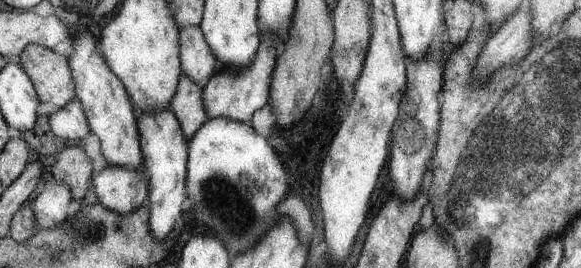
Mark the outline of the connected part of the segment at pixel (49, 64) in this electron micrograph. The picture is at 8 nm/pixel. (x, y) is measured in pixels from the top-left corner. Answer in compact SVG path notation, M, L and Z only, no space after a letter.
M29 44L16 59L30 79L34 80L39 100L53 104L59 109L69 105L75 98L77 87L65 56L40 45Z

